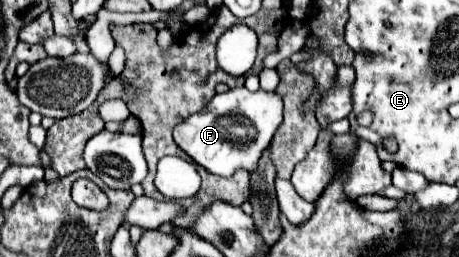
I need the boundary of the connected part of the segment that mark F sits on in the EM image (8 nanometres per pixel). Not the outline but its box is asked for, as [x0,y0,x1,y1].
[173,86,283,176]

